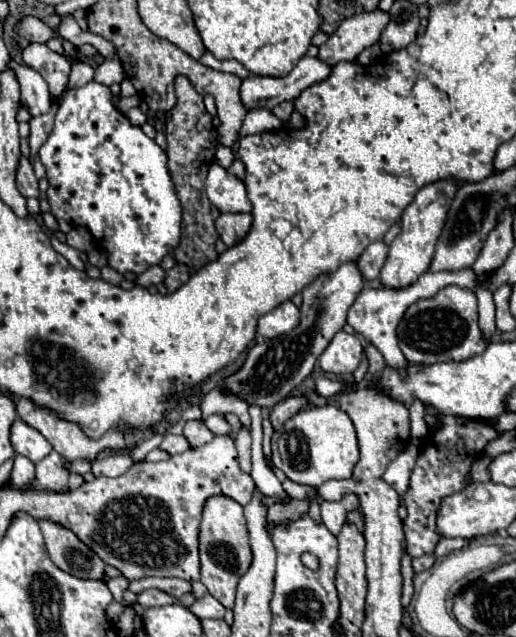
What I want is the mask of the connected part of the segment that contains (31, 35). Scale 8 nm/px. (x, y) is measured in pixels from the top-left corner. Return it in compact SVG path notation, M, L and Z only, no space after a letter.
M25 16L17 24L17 34L23 36L25 40L29 40L29 42L39 42L39 44L45 44L47 40L51 40L51 38L57 36L51 28L47 28L41 20L37 20L33 16Z

